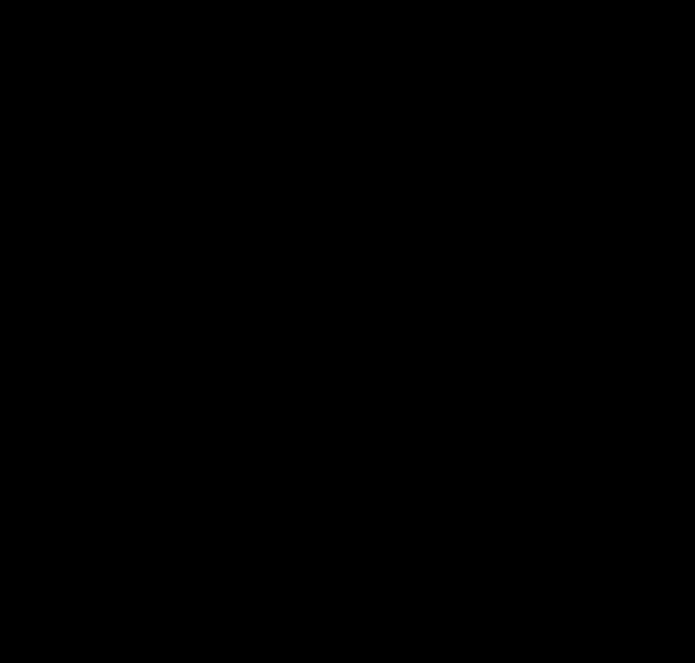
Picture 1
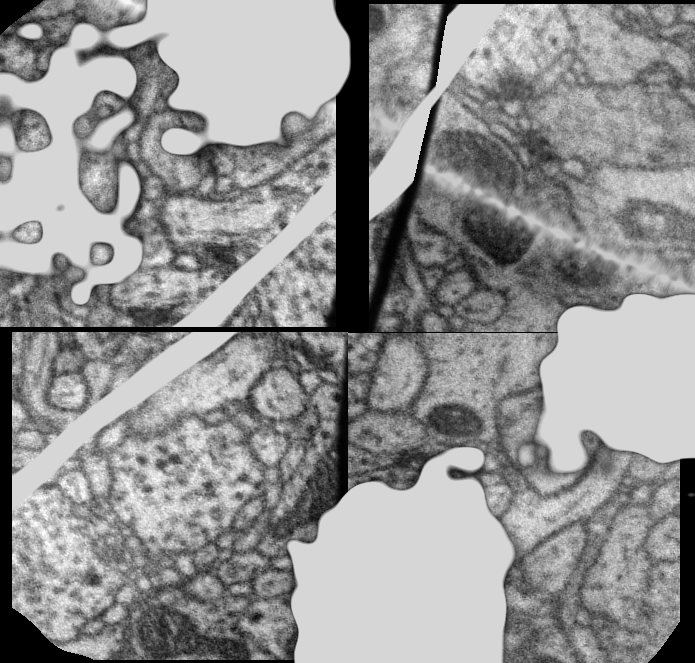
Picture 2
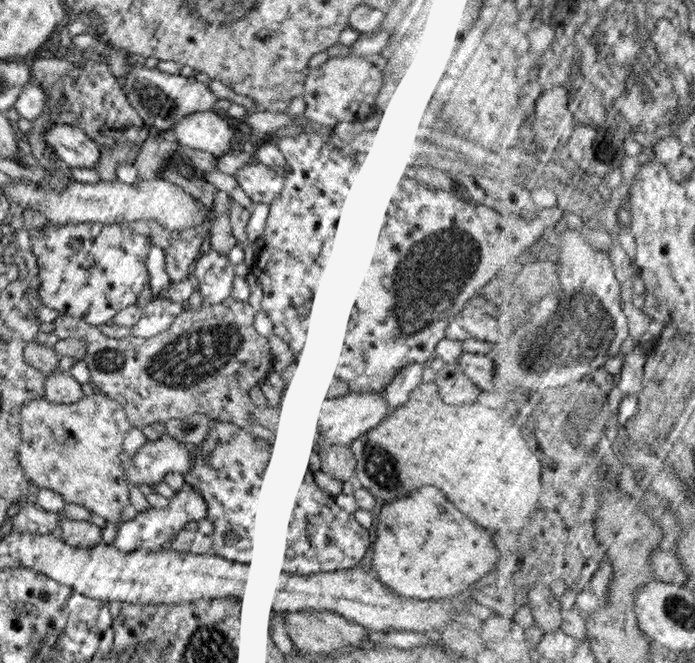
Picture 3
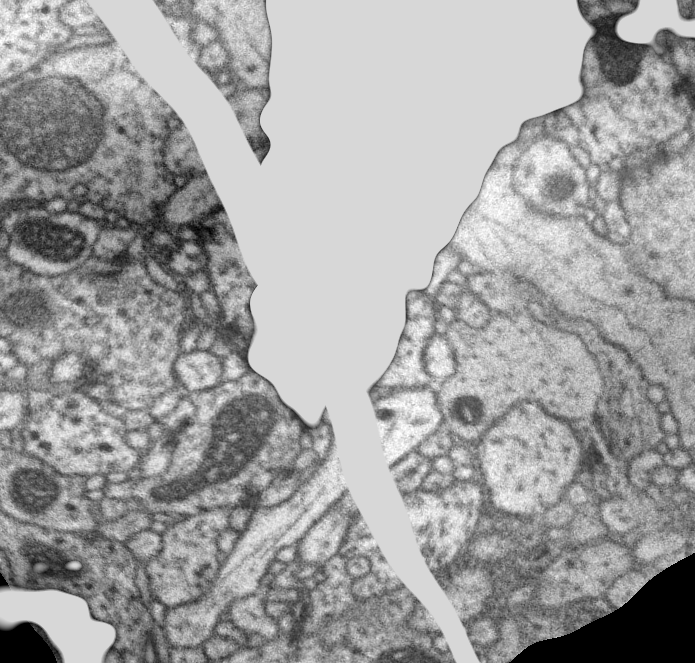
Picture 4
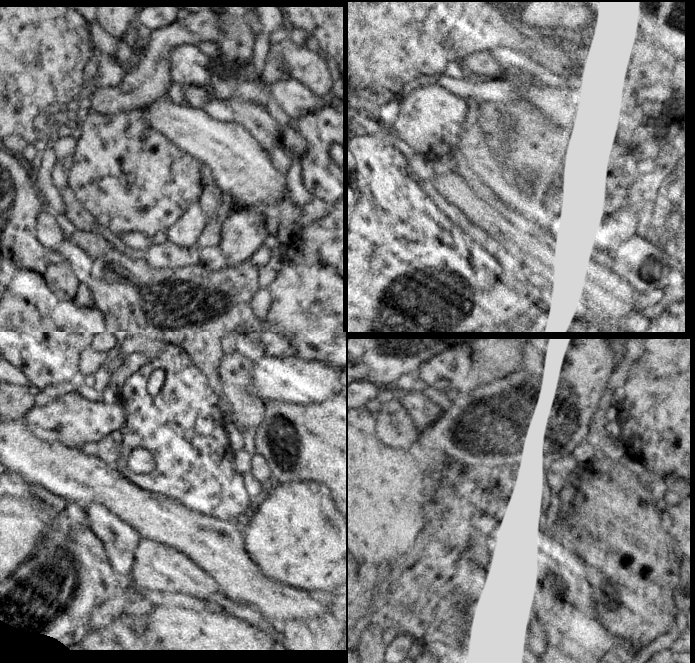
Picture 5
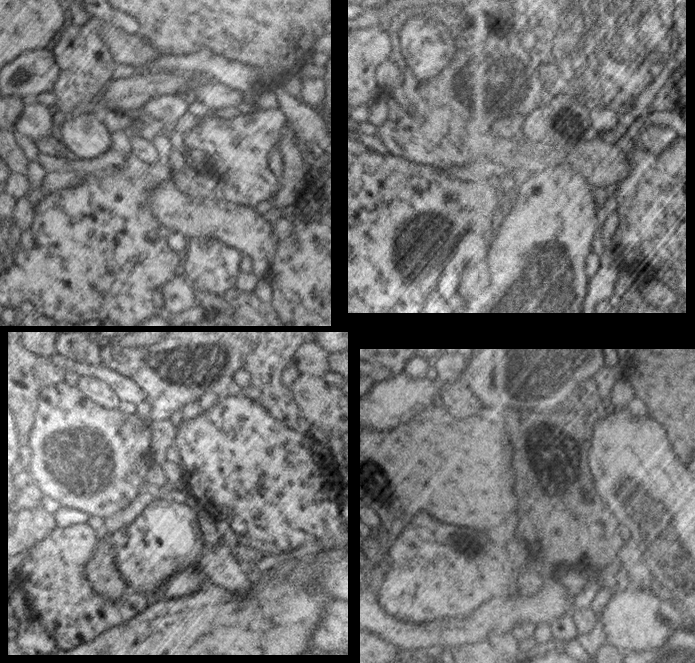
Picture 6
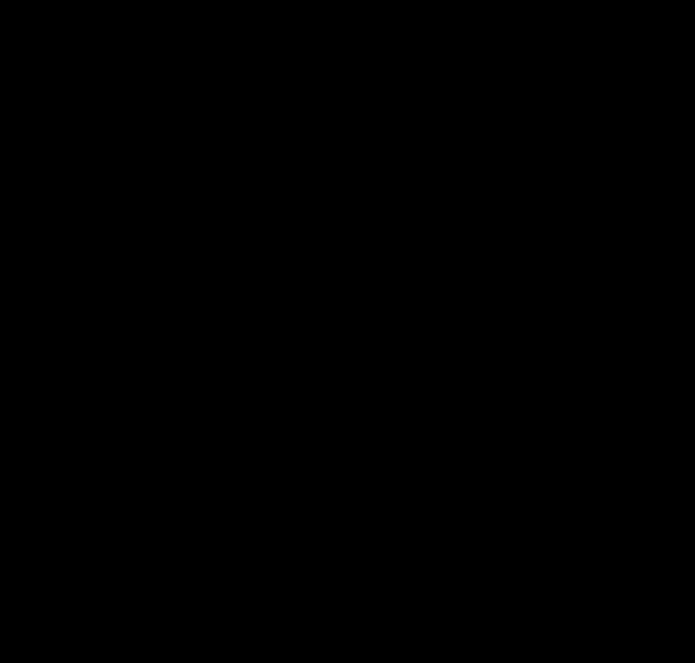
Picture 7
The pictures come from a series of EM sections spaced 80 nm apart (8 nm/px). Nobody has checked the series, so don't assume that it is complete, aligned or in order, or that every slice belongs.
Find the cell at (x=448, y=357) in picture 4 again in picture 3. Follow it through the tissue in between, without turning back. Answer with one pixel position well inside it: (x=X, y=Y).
(x=397, y=392)

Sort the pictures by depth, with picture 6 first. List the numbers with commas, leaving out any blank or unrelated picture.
6, 2, 5, 3, 4

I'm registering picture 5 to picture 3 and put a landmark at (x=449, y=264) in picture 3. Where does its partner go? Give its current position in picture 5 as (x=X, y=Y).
(x=436, y=302)

